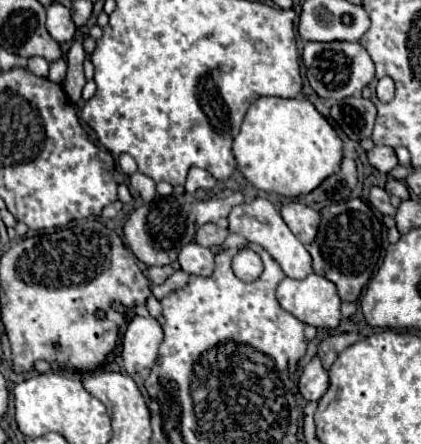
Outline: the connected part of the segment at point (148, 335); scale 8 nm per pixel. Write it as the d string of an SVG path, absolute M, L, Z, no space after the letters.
M133 317L123 335L123 367L129 375L151 369L163 341L163 329L153 317Z

